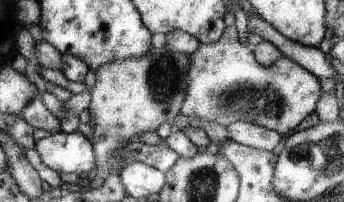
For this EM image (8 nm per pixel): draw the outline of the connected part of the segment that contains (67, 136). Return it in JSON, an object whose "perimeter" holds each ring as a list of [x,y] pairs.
{"perimeter":[[[78,130],[56,132],[50,137],[38,139],[34,148],[41,163],[59,173],[77,173],[85,179],[86,174],[97,165],[97,151],[89,138]]]}

